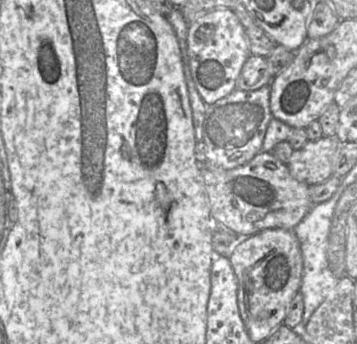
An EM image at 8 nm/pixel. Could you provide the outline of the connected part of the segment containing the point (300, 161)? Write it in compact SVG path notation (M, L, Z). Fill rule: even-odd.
M336 136L306 141L300 149L293 150L286 164L290 174L308 186L324 182L333 175L341 144Z

